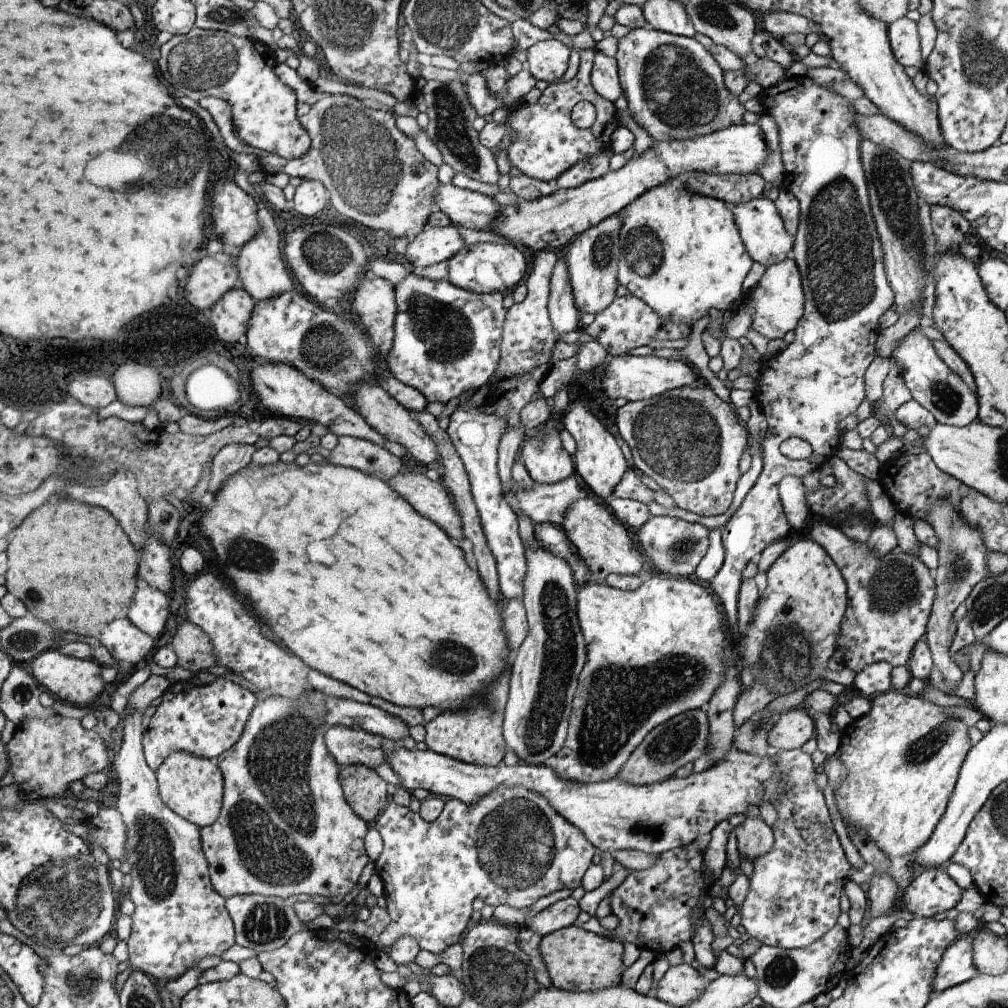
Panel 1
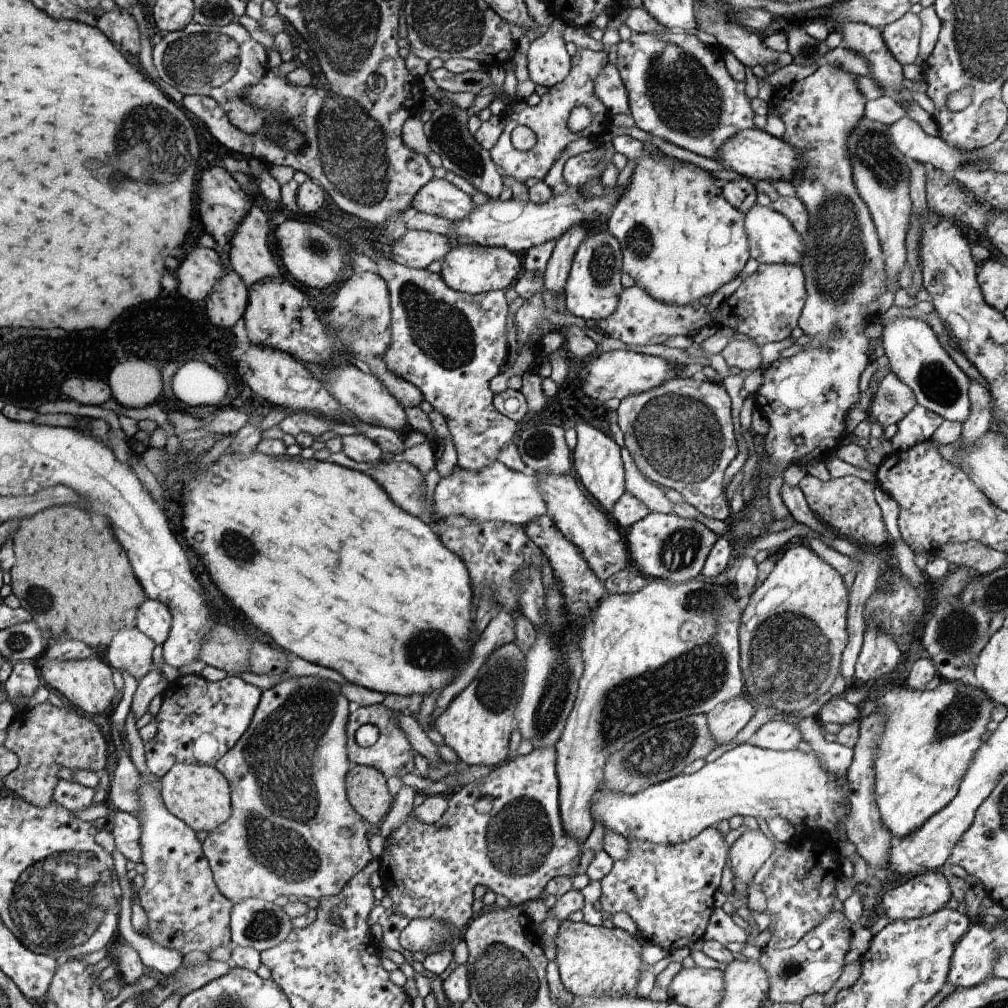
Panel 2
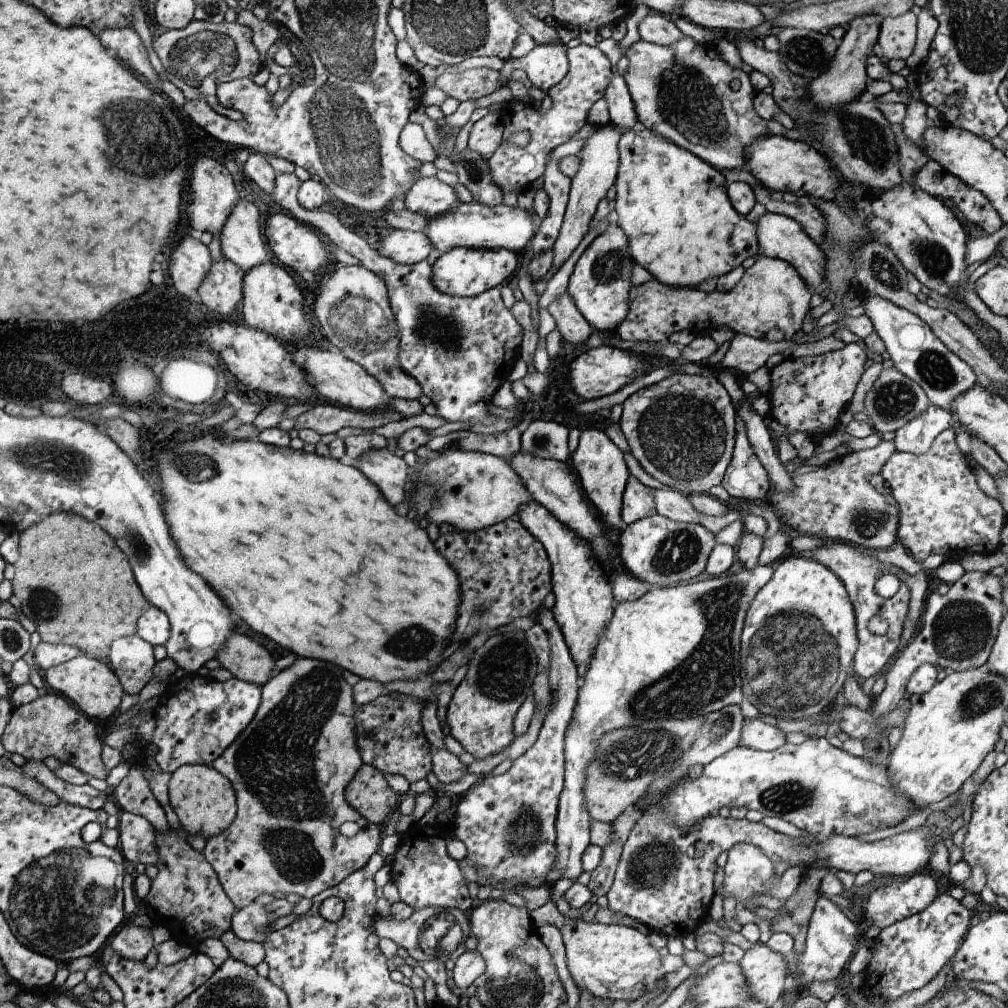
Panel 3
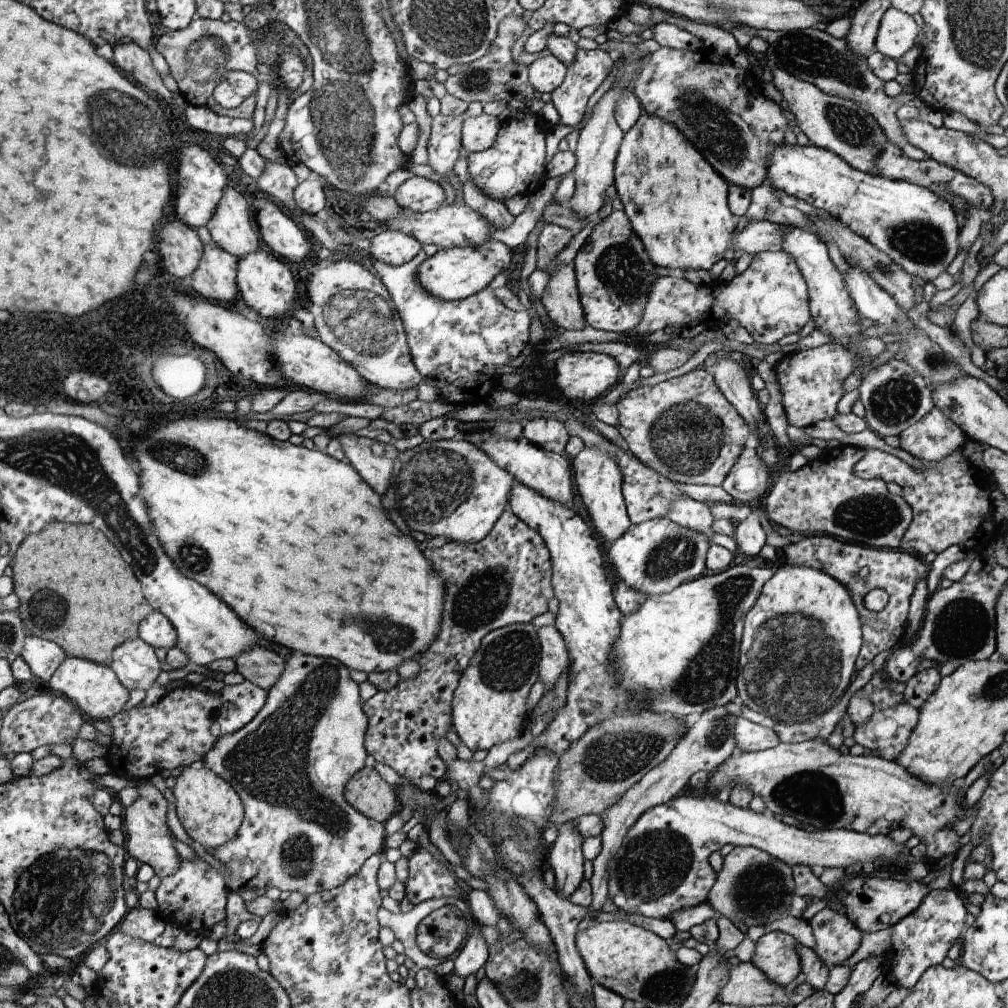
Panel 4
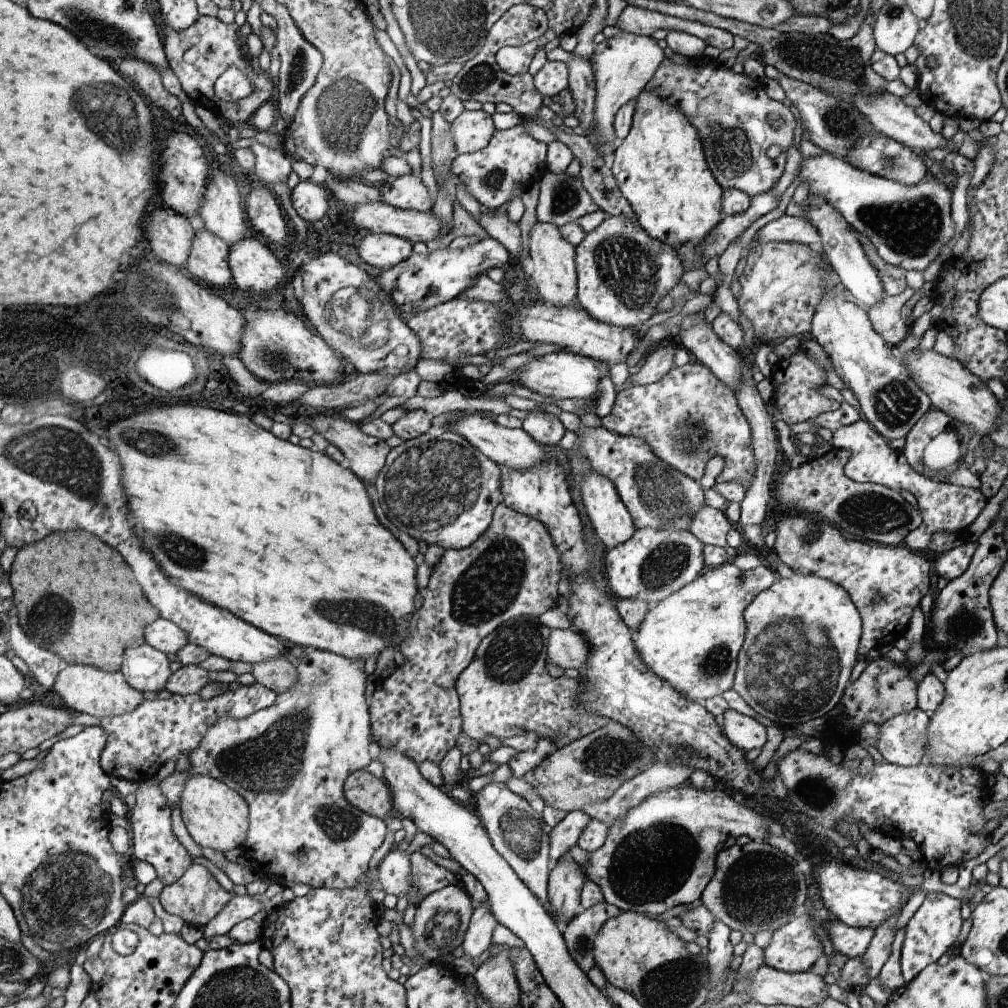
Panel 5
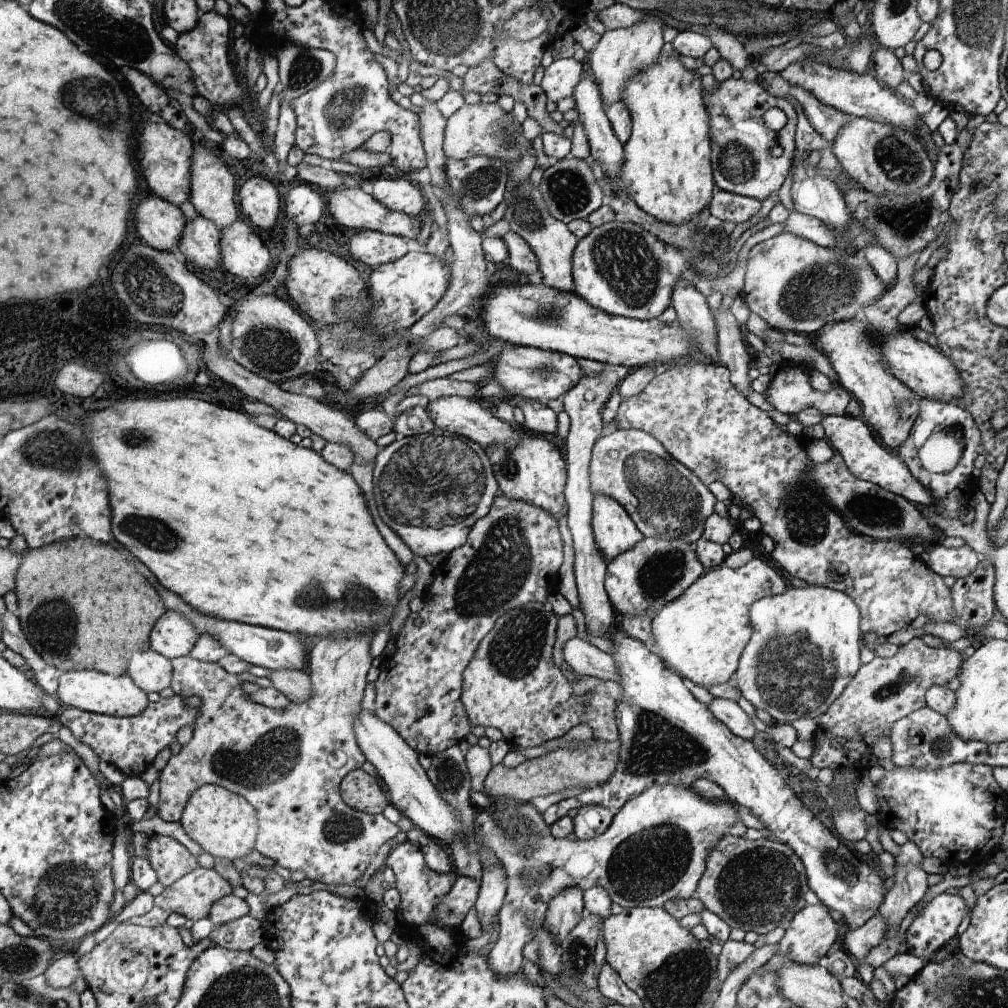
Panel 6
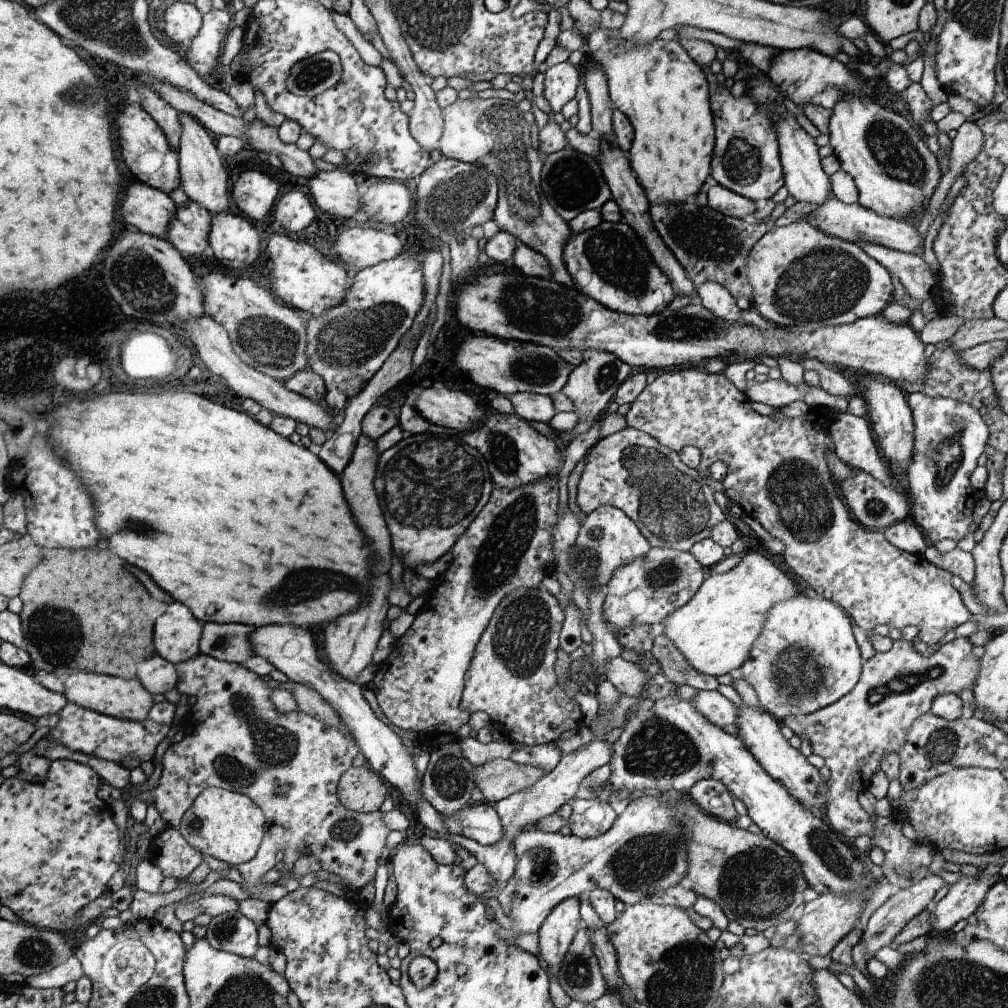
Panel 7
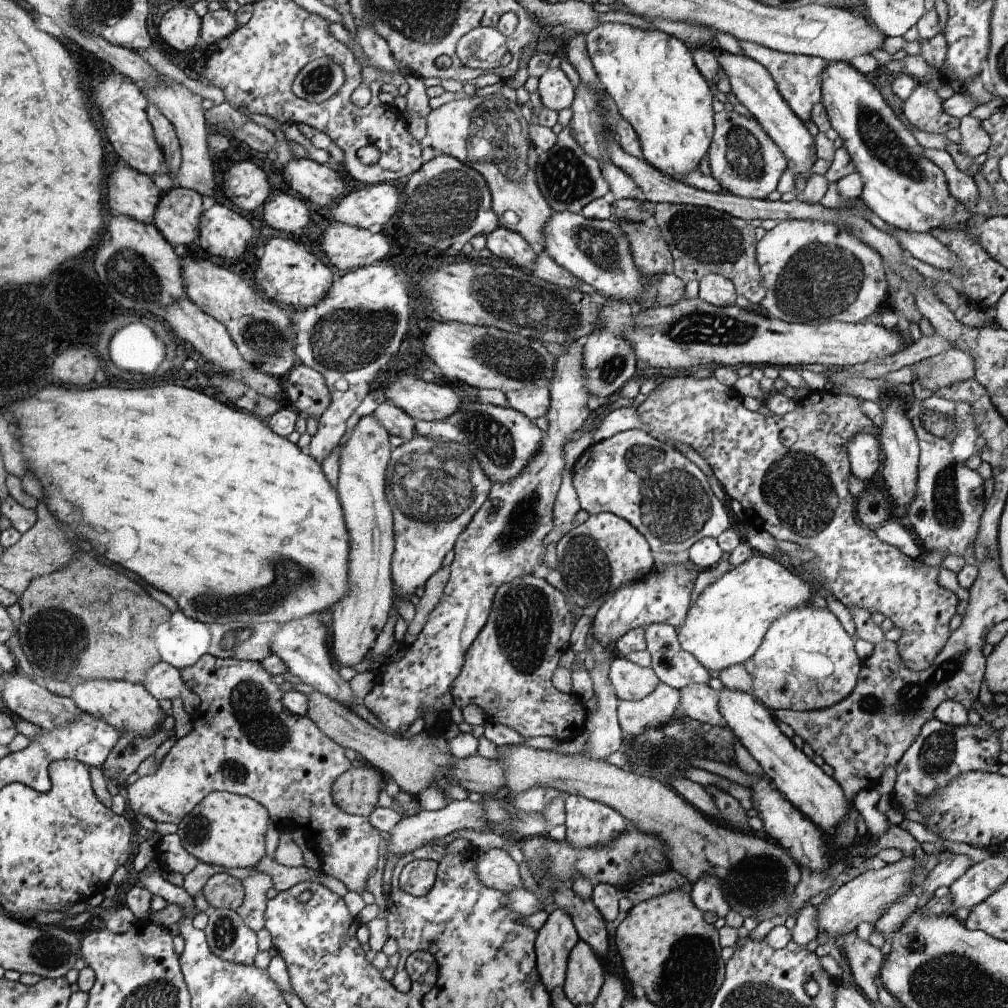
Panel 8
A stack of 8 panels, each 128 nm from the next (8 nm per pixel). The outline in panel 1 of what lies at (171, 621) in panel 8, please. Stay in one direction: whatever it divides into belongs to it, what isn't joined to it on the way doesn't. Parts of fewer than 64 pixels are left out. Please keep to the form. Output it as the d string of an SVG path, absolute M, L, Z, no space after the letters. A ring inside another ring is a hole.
M140 586L134 594L134 610L130 610L129 619L140 630L156 638L162 634L170 614L171 598L151 586Z

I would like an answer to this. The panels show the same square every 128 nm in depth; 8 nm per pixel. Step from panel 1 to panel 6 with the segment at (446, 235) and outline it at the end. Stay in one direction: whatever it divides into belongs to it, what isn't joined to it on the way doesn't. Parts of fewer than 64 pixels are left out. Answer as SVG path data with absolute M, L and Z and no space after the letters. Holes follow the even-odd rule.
M364 229L349 238L348 250L354 260L368 266L380 266L397 261L408 253L407 239Z

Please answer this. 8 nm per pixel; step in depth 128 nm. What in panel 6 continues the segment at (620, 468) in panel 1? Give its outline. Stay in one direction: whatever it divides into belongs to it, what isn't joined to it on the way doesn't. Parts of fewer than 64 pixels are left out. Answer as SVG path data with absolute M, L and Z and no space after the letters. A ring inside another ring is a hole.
M606 495L593 497L591 527L598 552L606 564L633 549L645 537L625 507Z

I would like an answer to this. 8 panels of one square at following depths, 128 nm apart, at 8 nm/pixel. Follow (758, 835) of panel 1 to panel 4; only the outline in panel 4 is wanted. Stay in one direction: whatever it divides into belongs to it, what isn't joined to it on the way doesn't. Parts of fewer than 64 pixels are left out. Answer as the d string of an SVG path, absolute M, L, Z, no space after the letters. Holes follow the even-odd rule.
M735 847L724 857L717 884L707 898L718 917L726 917L744 926L764 927L788 915L794 898L792 867L756 847Z

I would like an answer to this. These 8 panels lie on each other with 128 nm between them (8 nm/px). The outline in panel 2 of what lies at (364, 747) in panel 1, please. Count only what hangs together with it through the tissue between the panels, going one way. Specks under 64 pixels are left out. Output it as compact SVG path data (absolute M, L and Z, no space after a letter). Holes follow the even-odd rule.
M376 703L372 706L352 708L348 720L348 753L349 761L352 765L362 765L365 767L374 767L376 770L382 771L386 778L391 776L398 776L404 778L408 774L416 773L414 768L414 756L416 756L416 749L410 739L407 737L405 731L399 726L398 719L395 714L402 714L390 710L382 703ZM362 724L373 724L379 730L378 741L367 748L363 748L356 743L354 734Z

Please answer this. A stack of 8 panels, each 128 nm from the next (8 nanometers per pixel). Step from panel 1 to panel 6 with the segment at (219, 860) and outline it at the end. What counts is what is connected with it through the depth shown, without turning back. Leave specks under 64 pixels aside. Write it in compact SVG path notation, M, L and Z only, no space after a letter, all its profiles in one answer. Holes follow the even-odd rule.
M368 632L344 638L322 637L310 653L308 674L313 681L313 693L311 697L302 704L294 704L291 702L290 706L286 709L275 709L256 702L244 691L242 684L244 684L245 681L236 673L227 671L220 663L201 661L197 658L192 658L190 655L174 658L173 682L171 688L176 695L198 695L201 700L201 704L197 708L197 710L200 711L200 716L198 716L196 720L196 725L193 726L193 735L190 741L182 747L180 752L173 754L165 767L161 770L159 806L156 814L162 818L162 820L178 822L181 819L181 814L188 802L189 796L197 788L210 784L221 786L222 788L242 795L253 803L253 807L257 810L257 817L260 819L260 828L258 829L255 849L258 850L262 856L276 860L278 868L280 867L283 872L302 869L306 872L306 878L311 878L314 882L320 881L334 886L356 885L356 880L366 872L366 868L368 868L370 862L374 860L374 856L376 856L376 852L380 850L380 846L386 844L388 840L392 841L396 838L396 834L400 831L398 825L396 823L392 824L392 822L388 821L382 813L371 815L351 807L349 803L346 803L345 799L342 798L340 789L341 782L345 780L345 777L354 769L360 769L362 764L366 761L365 755L357 742L357 735L354 730L356 724L354 724L354 722L356 722L358 716L360 716L360 700L362 700L364 688L366 688L366 674L368 674L370 664L372 664L370 637L374 636L372 633Z

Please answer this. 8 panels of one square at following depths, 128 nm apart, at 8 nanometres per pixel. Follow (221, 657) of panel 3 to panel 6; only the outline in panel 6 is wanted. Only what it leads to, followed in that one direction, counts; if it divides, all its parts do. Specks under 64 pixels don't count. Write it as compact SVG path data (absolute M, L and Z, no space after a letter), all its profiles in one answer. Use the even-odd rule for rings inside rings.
M274 671L270 679L294 704L306 702L313 693L312 678L304 671Z

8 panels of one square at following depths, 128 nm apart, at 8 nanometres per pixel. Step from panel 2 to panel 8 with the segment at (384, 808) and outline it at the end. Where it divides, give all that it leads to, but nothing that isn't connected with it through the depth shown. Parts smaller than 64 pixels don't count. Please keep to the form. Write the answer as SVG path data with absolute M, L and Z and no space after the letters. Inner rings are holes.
M364 764L361 768L350 768L337 778L333 786L333 802L346 813L369 817L378 802L378 792L382 788L382 778L376 774L376 768Z

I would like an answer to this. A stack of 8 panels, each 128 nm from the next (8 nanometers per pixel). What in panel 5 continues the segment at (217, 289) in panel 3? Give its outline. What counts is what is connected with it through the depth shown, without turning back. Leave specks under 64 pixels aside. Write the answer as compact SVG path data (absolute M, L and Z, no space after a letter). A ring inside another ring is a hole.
M204 229L196 232L185 268L195 280L218 288L227 284L233 276L229 257L230 246L225 239Z

